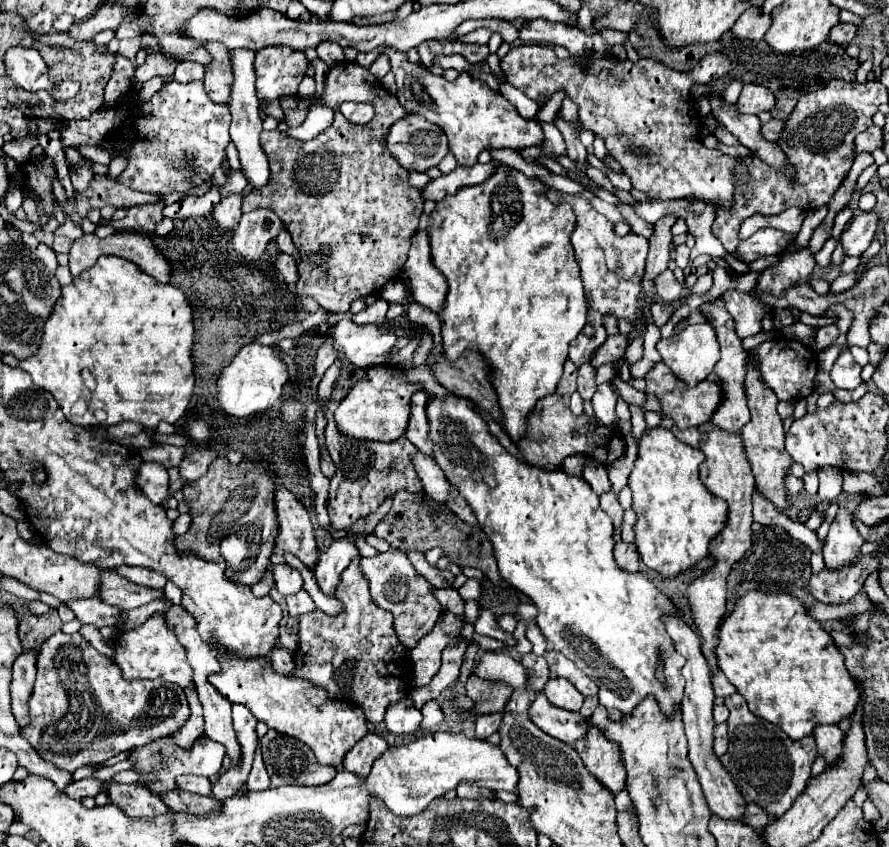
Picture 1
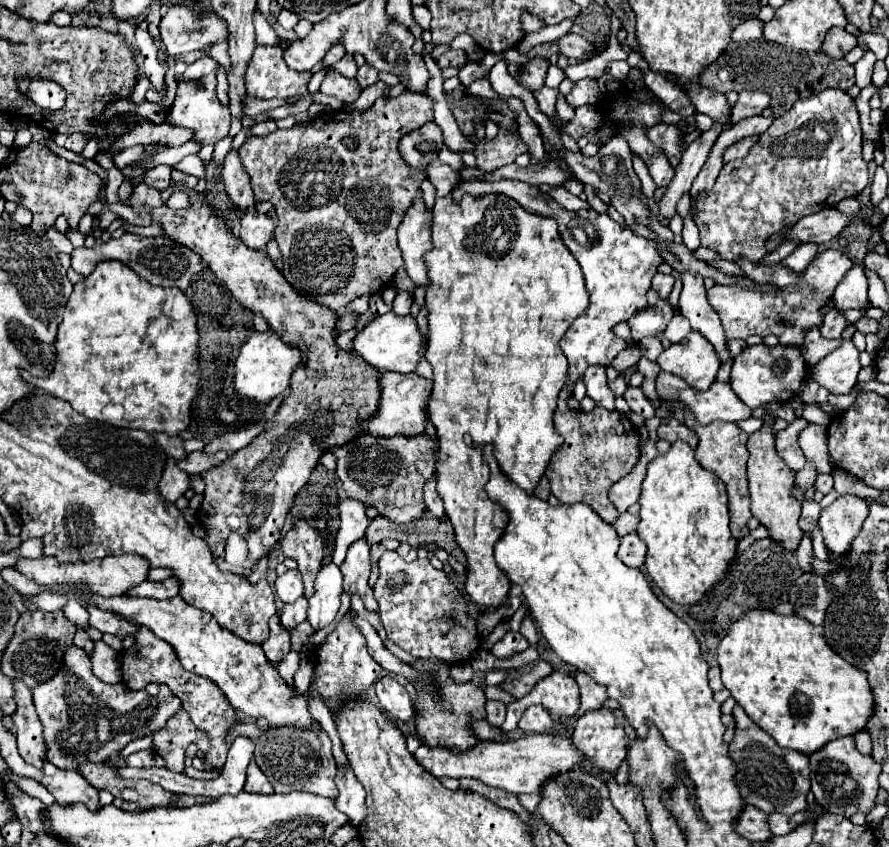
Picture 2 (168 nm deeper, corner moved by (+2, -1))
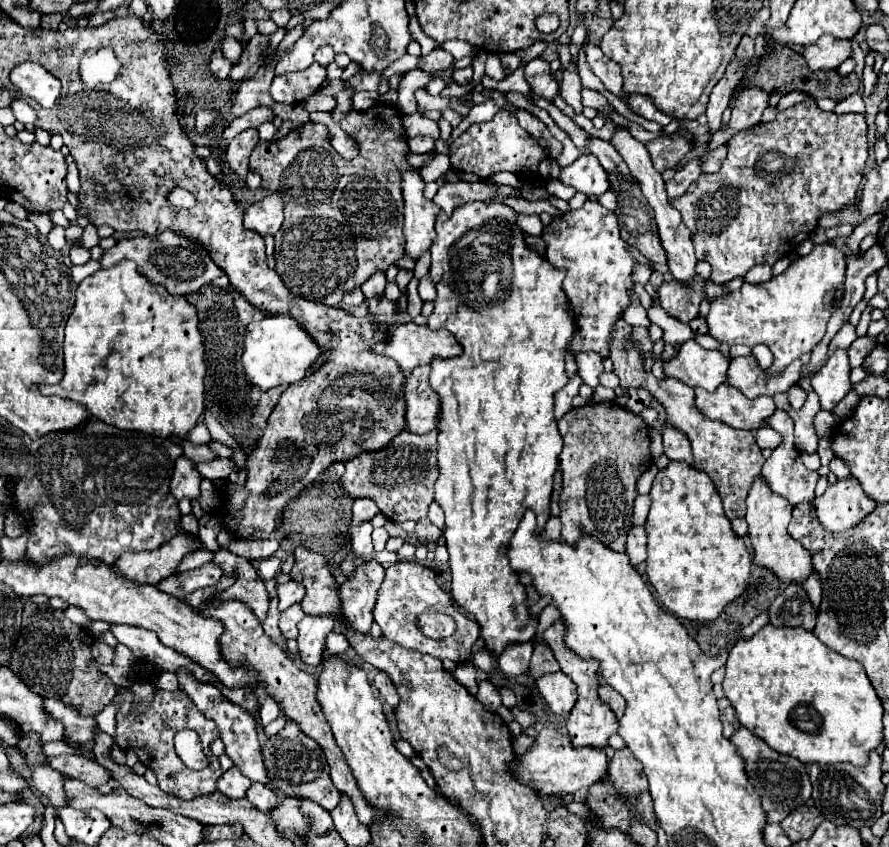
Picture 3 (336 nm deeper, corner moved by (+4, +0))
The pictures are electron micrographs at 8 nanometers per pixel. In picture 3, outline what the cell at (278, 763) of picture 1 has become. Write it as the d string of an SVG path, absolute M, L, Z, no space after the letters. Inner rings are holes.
M292 720L286 722L286 728L282 732L268 738L266 746L262 748L262 756L264 756L264 766L268 770L270 784L276 792L282 792L286 796L310 798L318 802L322 808L326 808L328 812L334 810L336 804L340 802L342 794L334 788L330 780L330 768L326 764L322 748L312 738L308 738Z

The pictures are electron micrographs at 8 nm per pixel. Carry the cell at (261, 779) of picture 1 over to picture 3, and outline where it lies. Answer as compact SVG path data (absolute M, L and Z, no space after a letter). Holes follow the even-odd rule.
M252 784L250 790L248 790L248 794L246 794L246 798L248 798L260 812L264 812L264 814L268 814L268 816L270 816L270 812L280 804L280 798L278 798L270 788L266 788L264 784Z

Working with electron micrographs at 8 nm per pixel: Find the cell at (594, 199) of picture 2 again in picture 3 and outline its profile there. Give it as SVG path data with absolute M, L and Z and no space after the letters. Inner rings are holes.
M580 156L574 164L562 168L560 180L568 186L574 186L578 192L584 192L586 196L600 196L610 190L608 174L598 160L594 160L594 156Z

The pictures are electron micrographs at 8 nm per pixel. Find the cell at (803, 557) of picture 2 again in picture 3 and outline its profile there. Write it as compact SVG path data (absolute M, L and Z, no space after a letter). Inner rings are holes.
M816 572L808 576L808 580L804 582L804 588L810 594L810 602L814 604L814 610L818 610L820 608L820 582L818 582L818 574Z

